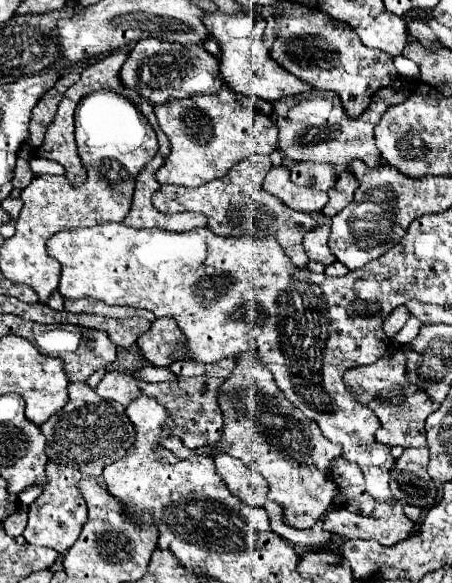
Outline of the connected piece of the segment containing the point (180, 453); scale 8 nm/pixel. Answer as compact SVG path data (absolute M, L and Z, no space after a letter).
M169 436L160 440L163 447L175 454L180 459L185 459L192 455L192 450L187 448L177 436Z

